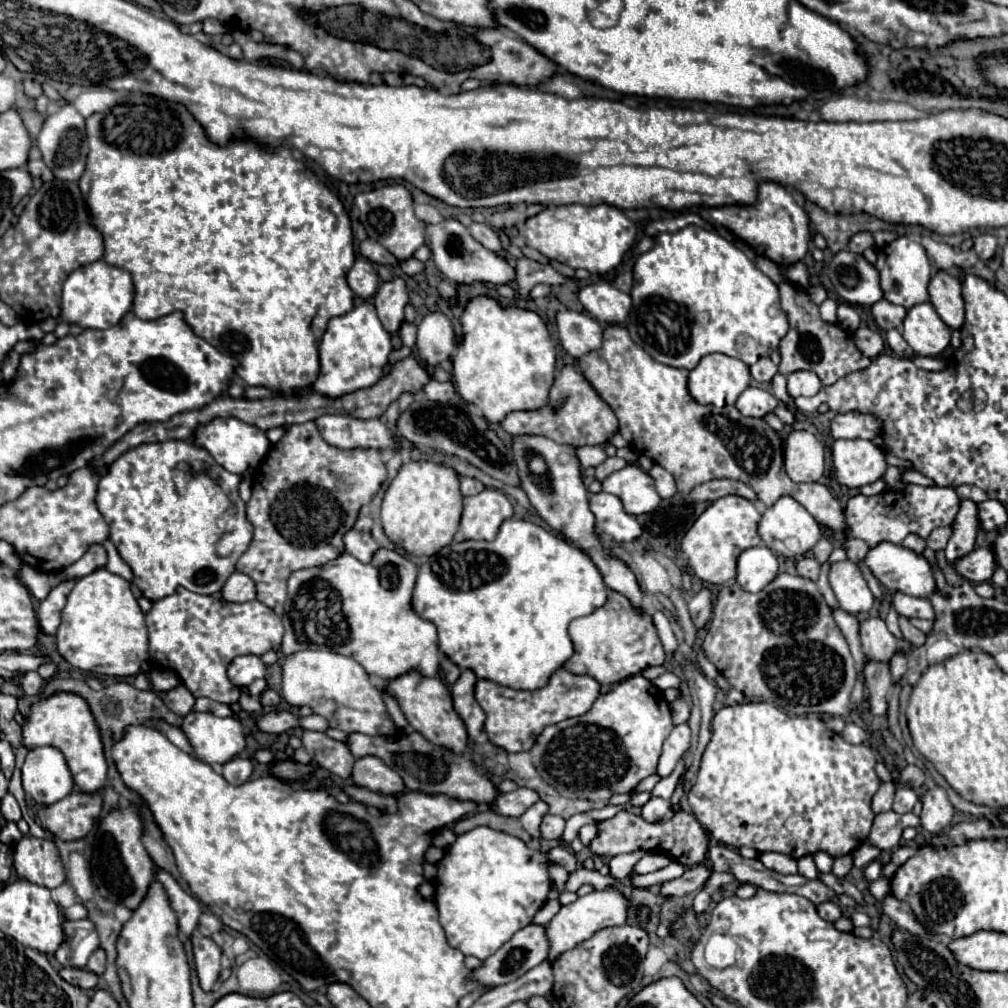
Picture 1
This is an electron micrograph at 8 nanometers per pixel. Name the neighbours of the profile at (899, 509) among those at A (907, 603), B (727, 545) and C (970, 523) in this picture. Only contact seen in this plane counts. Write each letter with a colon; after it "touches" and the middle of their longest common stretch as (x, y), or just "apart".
A: apart
B: apart
C: touches (956, 512)

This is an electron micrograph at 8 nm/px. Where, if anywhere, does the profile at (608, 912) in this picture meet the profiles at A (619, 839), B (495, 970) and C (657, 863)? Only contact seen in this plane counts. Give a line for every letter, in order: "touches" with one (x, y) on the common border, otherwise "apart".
A: apart
B: touches (547, 942)
C: apart

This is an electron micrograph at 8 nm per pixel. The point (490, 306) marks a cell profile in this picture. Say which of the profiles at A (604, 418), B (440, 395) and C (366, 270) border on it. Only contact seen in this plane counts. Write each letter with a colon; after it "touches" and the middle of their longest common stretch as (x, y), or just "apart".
A: touches (536, 408)
B: touches (455, 386)
C: apart

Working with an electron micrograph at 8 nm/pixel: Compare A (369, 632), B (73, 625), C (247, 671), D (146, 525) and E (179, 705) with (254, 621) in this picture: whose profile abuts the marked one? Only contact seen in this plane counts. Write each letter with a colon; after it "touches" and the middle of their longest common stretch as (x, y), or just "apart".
A: touches (283, 633)
B: touches (147, 636)
C: touches (228, 666)
D: touches (186, 589)
E: touches (188, 689)

